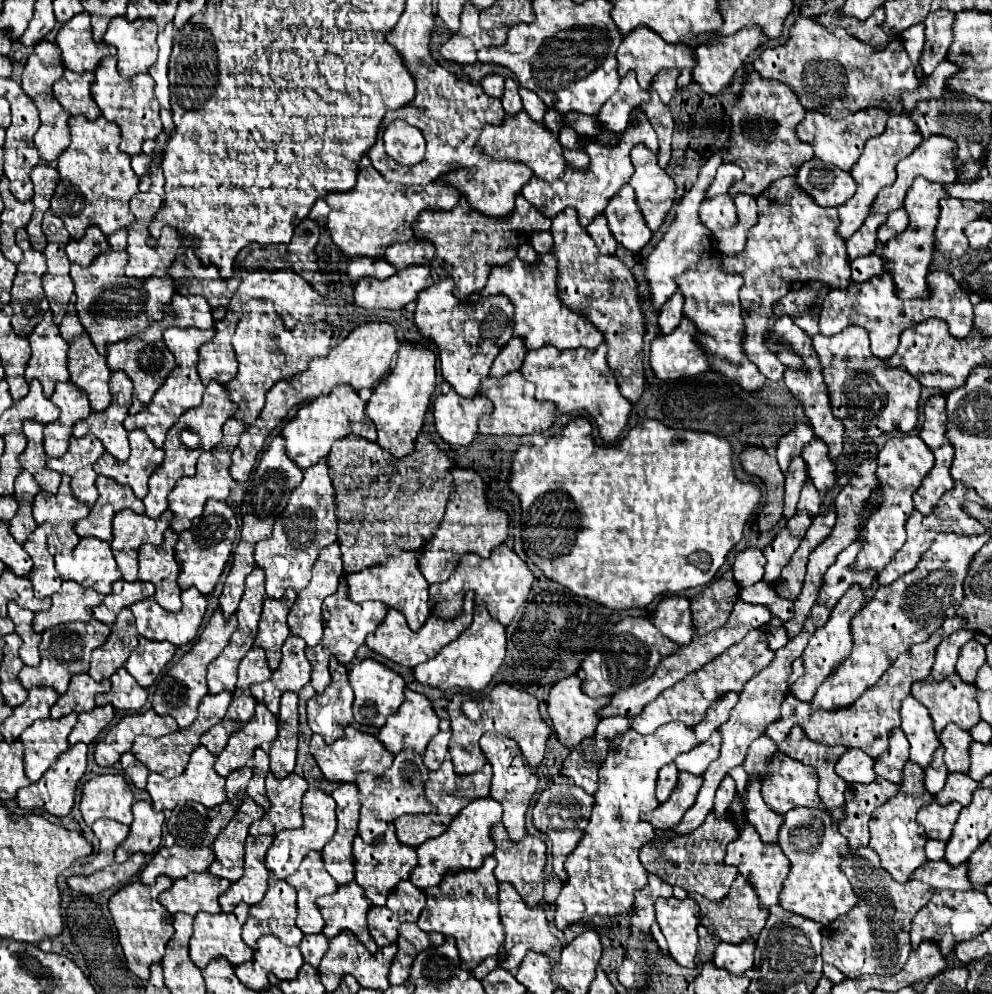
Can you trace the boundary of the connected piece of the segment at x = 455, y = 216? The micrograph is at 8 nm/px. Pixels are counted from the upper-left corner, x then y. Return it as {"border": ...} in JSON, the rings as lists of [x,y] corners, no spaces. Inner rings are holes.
{"border":[[[518,196],[516,210],[510,220],[490,220],[490,216],[482,216],[468,208],[466,200],[460,200],[450,212],[422,212],[414,222],[414,236],[418,240],[430,240],[436,248],[436,260],[446,270],[446,274],[454,280],[454,296],[458,300],[466,300],[472,292],[478,292],[482,284],[486,284],[490,266],[506,264],[516,256],[518,244],[528,242],[532,230],[548,230],[550,220],[546,220],[530,202]]]}

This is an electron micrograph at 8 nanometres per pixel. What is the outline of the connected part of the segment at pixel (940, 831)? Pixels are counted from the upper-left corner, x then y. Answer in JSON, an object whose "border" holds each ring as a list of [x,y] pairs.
{"border":[[[934,798],[930,804],[926,804],[918,810],[916,822],[926,828],[928,838],[946,842],[952,834],[952,826],[958,820],[960,810],[962,810],[962,806],[958,802],[950,802],[946,806],[940,806]]]}

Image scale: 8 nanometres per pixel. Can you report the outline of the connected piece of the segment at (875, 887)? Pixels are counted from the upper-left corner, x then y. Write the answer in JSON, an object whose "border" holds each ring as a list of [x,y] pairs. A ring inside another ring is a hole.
{"border":[[[870,848],[850,850],[842,860],[842,872],[854,886],[858,904],[832,924],[822,928],[822,960],[836,966],[846,978],[860,974],[896,974],[910,956],[910,922],[914,914],[926,906],[932,888],[918,880],[900,884],[880,868],[878,854]]]}

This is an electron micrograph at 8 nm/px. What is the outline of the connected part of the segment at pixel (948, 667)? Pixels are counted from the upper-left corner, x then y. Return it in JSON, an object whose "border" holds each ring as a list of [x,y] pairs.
{"border":[[[958,630],[954,634],[950,634],[946,640],[942,640],[942,644],[936,650],[936,662],[932,668],[932,676],[936,680],[944,680],[946,676],[950,676],[954,672],[960,648],[974,638],[972,630]]]}

